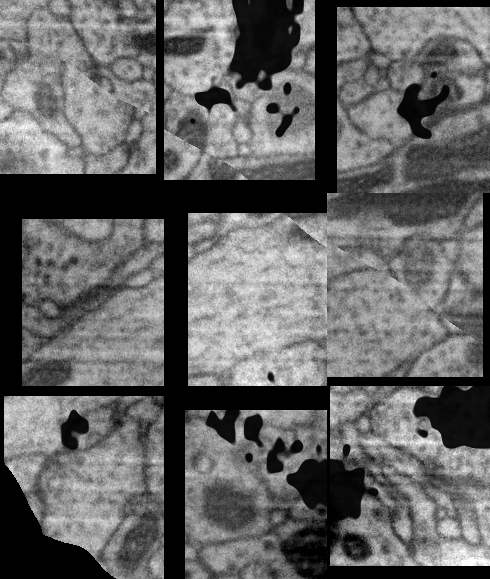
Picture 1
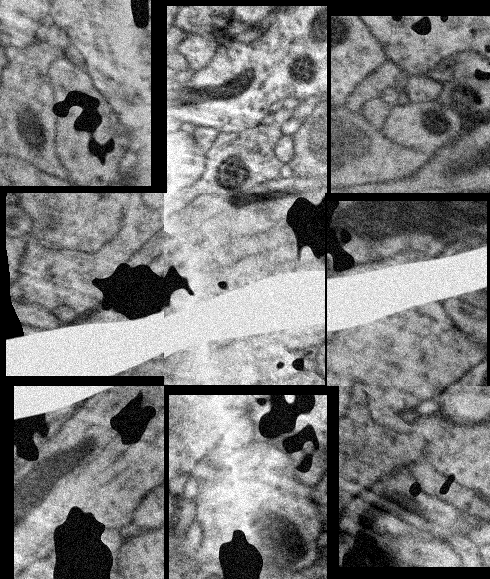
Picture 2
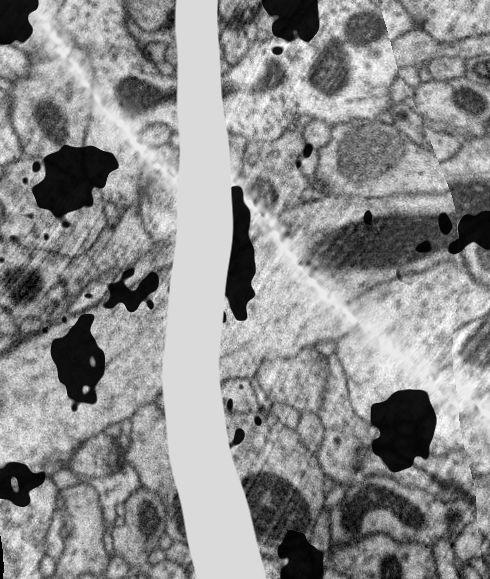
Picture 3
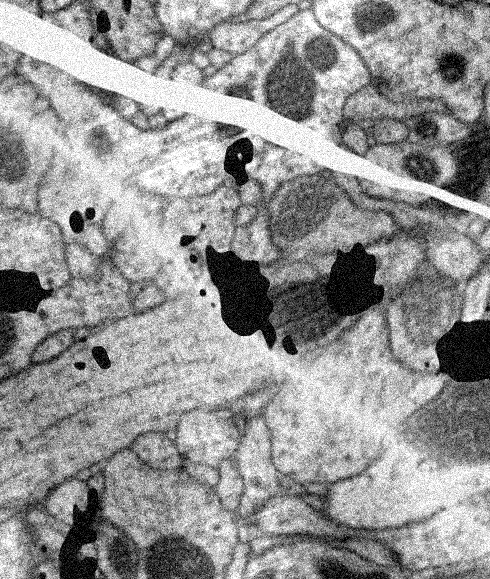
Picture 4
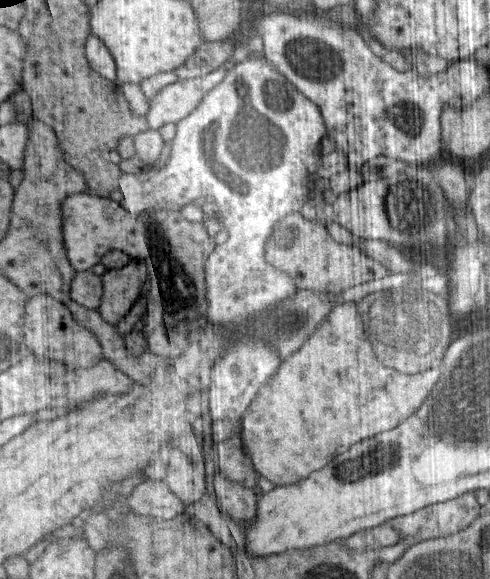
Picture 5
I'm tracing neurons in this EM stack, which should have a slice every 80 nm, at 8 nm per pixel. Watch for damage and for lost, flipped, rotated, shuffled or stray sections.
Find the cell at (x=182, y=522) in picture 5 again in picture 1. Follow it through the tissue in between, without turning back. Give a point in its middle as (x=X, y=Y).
(x=215, y=497)

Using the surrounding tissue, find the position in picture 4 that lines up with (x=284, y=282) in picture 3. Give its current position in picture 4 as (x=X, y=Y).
(x=207, y=340)

